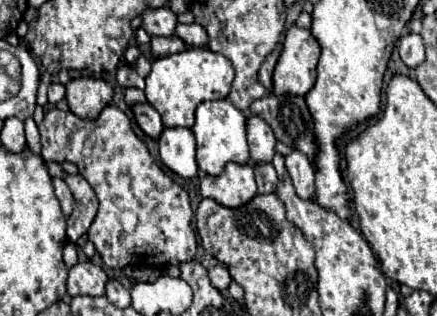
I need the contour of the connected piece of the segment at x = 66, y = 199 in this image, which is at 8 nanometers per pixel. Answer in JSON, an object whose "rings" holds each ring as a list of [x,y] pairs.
{"rings":[[[53,179],[53,187],[55,187],[55,195],[57,195],[57,199],[59,199],[59,203],[61,203],[61,211],[73,211],[73,195],[71,195],[71,191],[69,191],[69,187],[65,185],[65,181],[63,179]]]}

